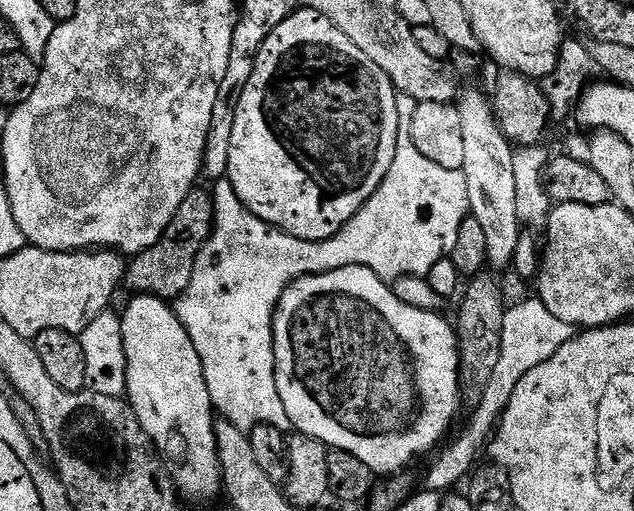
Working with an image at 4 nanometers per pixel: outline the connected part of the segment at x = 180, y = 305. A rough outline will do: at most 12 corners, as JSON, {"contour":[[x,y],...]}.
{"contour":[[395,162],[326,240],[212,185],[213,232],[175,301],[216,415],[294,431],[273,316],[299,277],[386,282],[452,257],[467,178]]}

